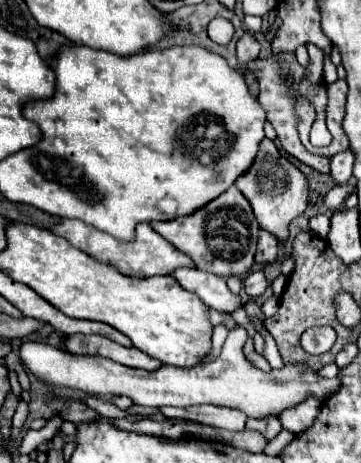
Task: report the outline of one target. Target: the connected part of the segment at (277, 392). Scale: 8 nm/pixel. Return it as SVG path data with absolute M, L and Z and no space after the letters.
M242 327L232 329L224 341L220 357L216 357L212 363L198 365L192 369L180 369L172 365L162 365L156 371L128 369L110 359L72 355L42 341L22 343L20 355L22 355L24 365L44 383L82 389L84 393L100 395L100 397L126 395L136 405L146 405L146 407L162 407L162 405L190 407L190 405L210 403L218 407L238 409L246 413L246 417L262 419L270 415L278 417L282 411L300 405L304 399L308 399L308 395L316 395L316 399L324 401L338 391L338 379L320 377L310 367L304 367L298 363L296 365L286 363L282 369L272 369L270 373L260 371L250 361L246 361L242 353L246 339L248 339L246 329Z

